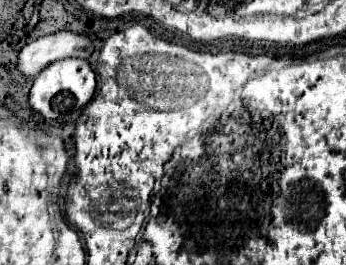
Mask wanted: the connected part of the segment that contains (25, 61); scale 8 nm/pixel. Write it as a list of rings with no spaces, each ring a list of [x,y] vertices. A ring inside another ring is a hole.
[[[69,29],[39,37],[37,41],[23,47],[19,53],[19,71],[25,77],[39,75],[49,63],[65,59],[65,57],[91,57],[93,41],[85,35],[73,33]]]

